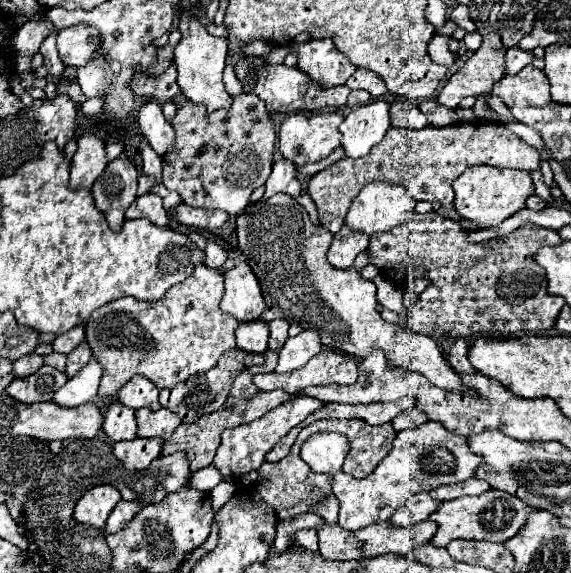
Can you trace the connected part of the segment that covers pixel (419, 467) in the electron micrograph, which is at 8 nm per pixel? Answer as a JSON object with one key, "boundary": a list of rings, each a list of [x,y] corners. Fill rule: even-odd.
{"boundary":[[[426,422],[426,424],[422,424],[422,428],[398,432],[394,446],[388,452],[388,456],[376,466],[376,470],[372,474],[358,480],[350,474],[344,474],[342,468],[334,468],[334,462],[328,456],[328,436],[346,438],[344,434],[336,434],[336,432],[312,434],[302,444],[300,456],[316,472],[326,472],[326,474],[334,476],[332,492],[336,492],[336,498],[340,502],[338,524],[346,530],[358,530],[358,528],[370,526],[374,522],[384,522],[412,494],[434,490],[434,488],[444,486],[444,484],[468,480],[474,476],[474,468],[478,464],[478,456],[474,456],[466,444],[458,444],[456,440],[450,442],[450,432],[446,432],[442,428],[442,424]],[[354,494],[358,496],[356,500],[354,500]]]}

